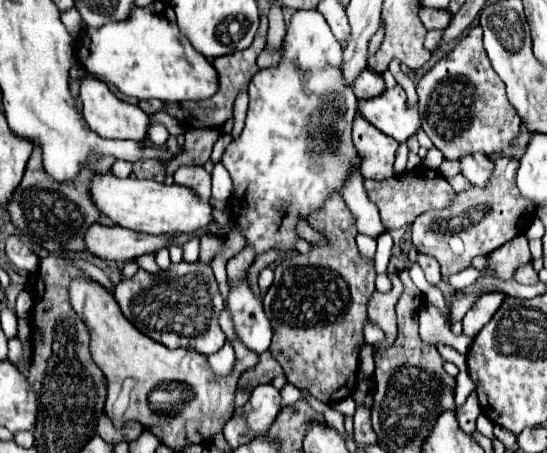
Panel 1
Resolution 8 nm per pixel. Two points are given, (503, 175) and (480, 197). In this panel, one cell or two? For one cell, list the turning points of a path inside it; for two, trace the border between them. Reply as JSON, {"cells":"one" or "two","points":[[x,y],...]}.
{"cells":"one","points":[[492,188]]}

